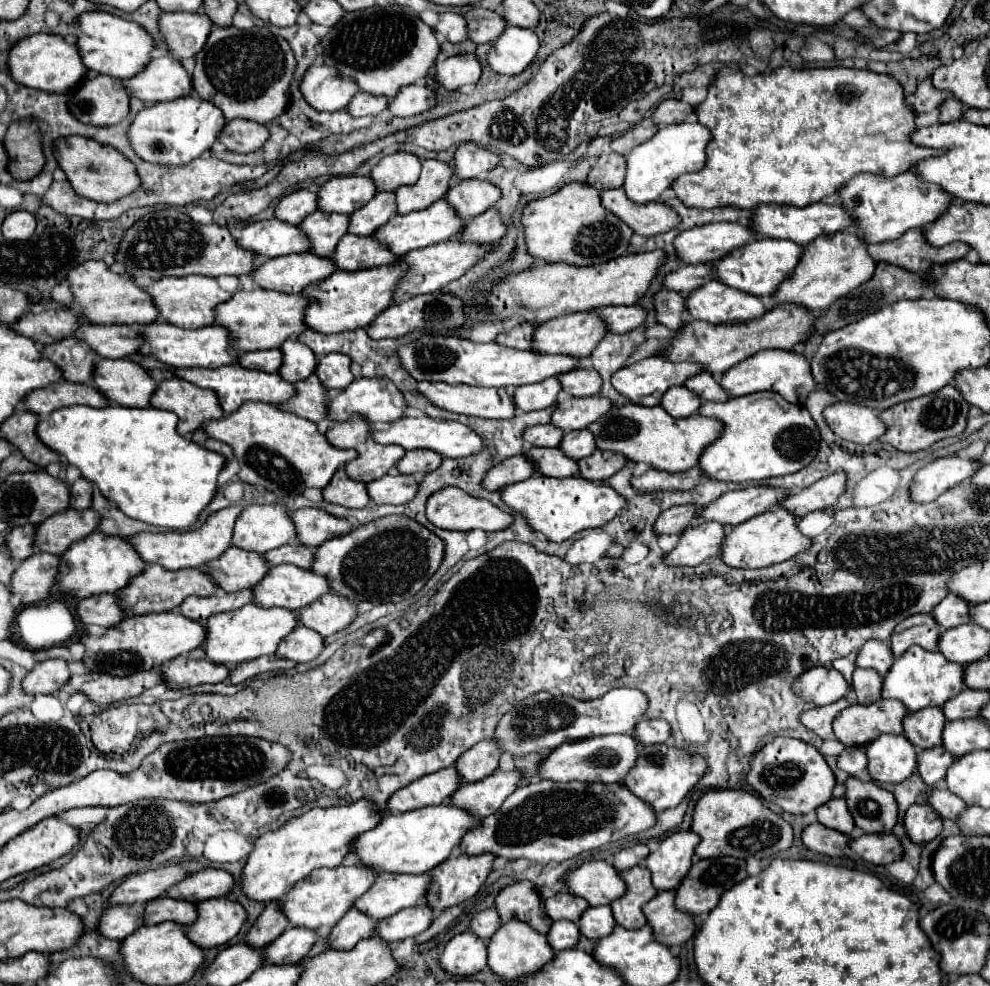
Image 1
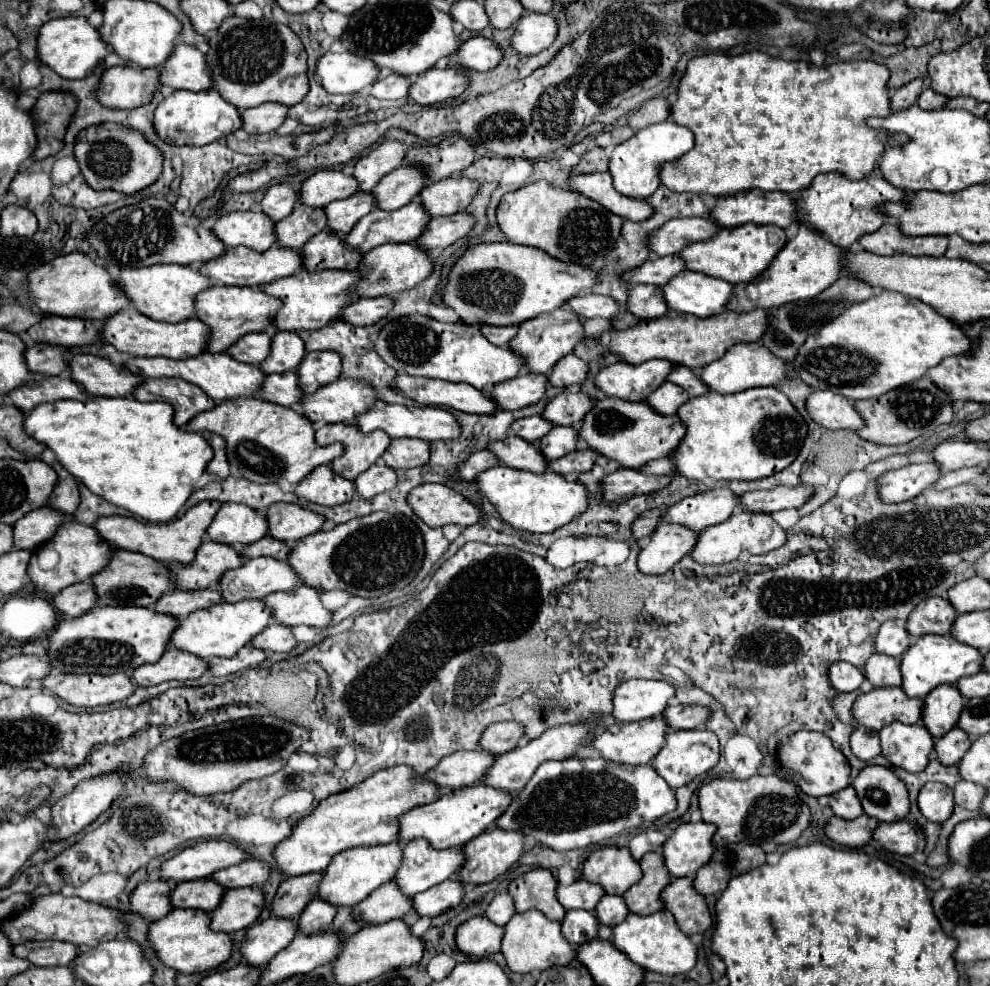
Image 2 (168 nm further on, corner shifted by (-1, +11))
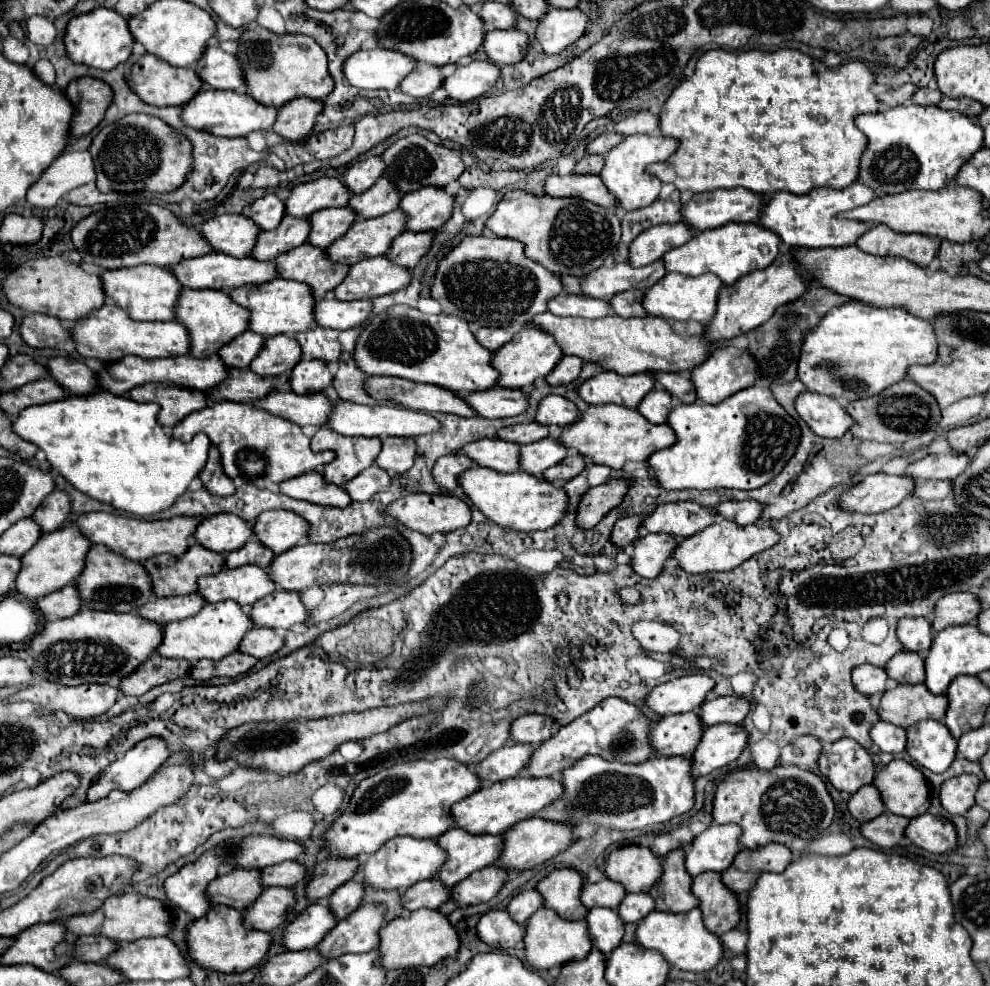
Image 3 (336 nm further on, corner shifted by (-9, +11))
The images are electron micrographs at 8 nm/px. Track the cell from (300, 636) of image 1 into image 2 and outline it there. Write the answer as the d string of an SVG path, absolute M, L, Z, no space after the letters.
M283 624L267 626L251 642L251 646L255 646L255 648L263 648L263 650L271 650L271 652L291 652L295 644L297 642L295 642L295 638L291 634L291 628L287 628Z

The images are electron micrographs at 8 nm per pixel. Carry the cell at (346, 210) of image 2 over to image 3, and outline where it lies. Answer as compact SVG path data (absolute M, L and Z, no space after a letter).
M349 206L325 208L323 212L315 212L315 216L311 216L313 228L311 228L309 242L319 248L331 246L337 238L341 238L351 228L355 218L357 214Z

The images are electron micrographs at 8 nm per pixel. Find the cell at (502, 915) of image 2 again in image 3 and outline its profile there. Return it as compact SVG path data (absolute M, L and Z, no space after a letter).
M521 890L517 896L511 898L511 902L509 902L509 906L507 906L507 912L509 912L509 916L511 916L517 924L525 926L525 922L527 922L541 906L543 906L543 902L541 902L539 892L535 892L535 890Z

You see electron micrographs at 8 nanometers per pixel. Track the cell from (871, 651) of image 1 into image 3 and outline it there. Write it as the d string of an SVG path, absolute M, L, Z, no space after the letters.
M901 618L897 624L897 638L903 650L917 652L923 656L931 648L931 624L925 618Z

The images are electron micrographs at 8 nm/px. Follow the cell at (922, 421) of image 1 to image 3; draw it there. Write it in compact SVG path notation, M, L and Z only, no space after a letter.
M903 380L881 392L879 396L855 400L847 404L847 412L855 416L855 428L851 428L853 436L859 440L875 440L875 442L889 442L889 444L903 444L911 438L917 438L929 430L935 430L941 420L941 408L927 390L919 388L913 380Z

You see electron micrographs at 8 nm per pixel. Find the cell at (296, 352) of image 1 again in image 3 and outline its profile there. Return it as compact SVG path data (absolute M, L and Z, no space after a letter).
M273 336L267 338L263 344L263 350L251 362L251 370L259 376L281 376L289 374L295 364L301 360L301 348L299 342L293 336Z

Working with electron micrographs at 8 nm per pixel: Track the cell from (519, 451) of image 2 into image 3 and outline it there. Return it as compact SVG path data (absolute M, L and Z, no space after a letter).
M495 438L495 440L477 440L475 444L467 444L467 448L463 448L463 452L457 454L469 456L479 466L487 466L497 472L517 472L521 470L519 452L521 452L519 444Z

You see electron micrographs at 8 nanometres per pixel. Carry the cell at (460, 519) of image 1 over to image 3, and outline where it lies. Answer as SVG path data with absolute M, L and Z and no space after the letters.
M413 492L395 500L387 512L405 526L427 536L435 532L453 532L471 524L471 508L461 498L449 494Z

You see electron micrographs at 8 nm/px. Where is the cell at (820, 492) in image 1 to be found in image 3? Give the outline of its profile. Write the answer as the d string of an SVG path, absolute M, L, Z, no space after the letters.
M729 500L729 502L723 502L717 506L717 512L721 516L725 516L727 520L735 520L741 526L757 522L763 516L763 510L765 510L765 506L757 500L741 500L741 502Z

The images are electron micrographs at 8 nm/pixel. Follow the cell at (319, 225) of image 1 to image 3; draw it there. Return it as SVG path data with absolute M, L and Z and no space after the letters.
M287 214L275 230L259 234L255 252L251 256L257 260L273 260L279 254L289 252L299 244L307 242L309 232L311 232L311 222L307 218L295 218Z

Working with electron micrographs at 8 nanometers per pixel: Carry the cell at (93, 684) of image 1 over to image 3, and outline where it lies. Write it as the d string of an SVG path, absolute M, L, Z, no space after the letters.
M43 680L19 690L9 698L9 702L29 700L47 710L63 710L73 718L95 718L115 704L119 692L119 688L107 684L63 686Z

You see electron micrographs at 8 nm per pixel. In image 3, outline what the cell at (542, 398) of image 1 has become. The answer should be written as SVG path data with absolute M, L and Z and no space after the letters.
M493 386L483 392L471 392L465 396L477 416L483 418L509 418L523 414L529 406L529 394L525 390L511 390Z

